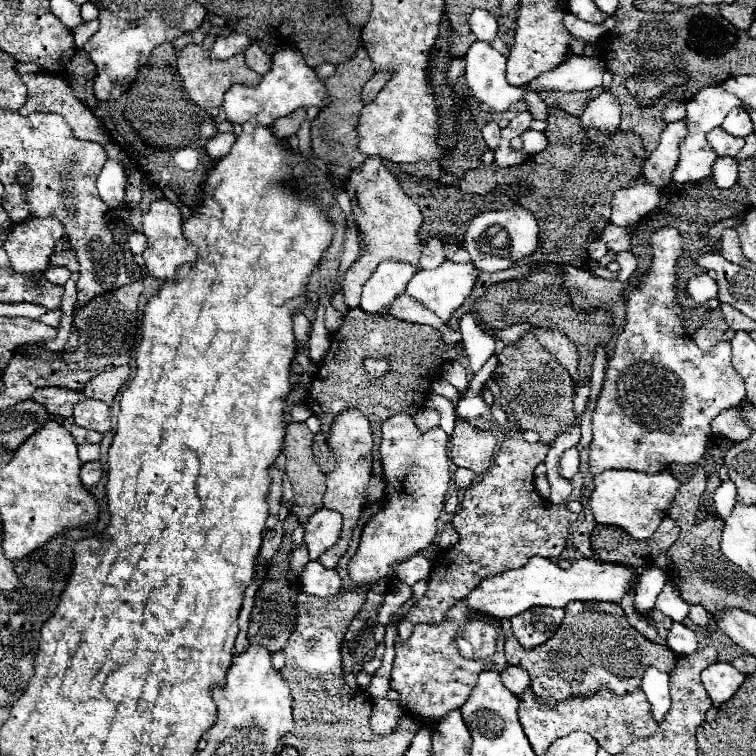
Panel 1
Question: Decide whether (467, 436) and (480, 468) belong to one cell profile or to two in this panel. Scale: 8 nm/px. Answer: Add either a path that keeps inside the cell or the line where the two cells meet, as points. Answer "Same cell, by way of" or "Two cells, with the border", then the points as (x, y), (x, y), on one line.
Same cell, by way of (473, 450)

